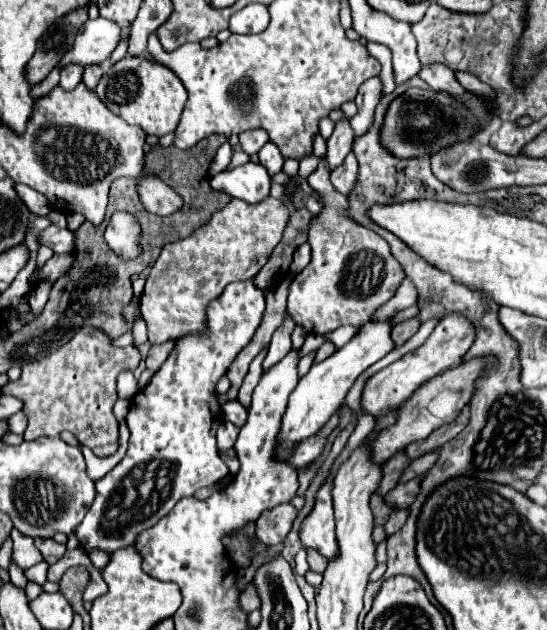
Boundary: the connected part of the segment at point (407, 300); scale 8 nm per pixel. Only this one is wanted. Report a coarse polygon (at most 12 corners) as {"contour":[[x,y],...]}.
{"contour":[[406,278],[396,294],[382,304],[370,322],[386,322],[396,312],[414,306],[416,288]]}

